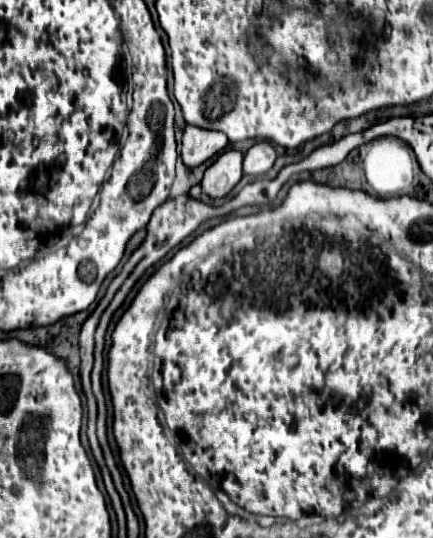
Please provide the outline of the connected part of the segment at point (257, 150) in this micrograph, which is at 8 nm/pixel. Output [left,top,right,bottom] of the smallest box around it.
[244,140,276,176]

